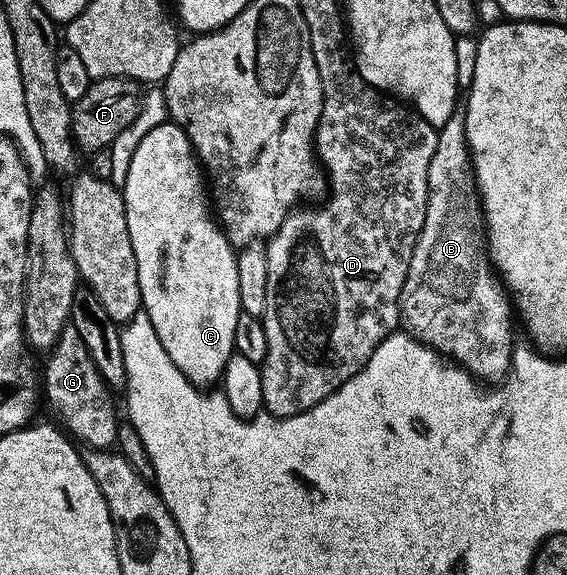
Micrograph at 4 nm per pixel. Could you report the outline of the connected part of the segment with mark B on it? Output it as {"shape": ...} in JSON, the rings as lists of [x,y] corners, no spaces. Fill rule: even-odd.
{"shape":[[[456,113],[438,130],[440,143],[438,144],[438,152],[434,152],[434,160],[430,160],[430,172],[428,179],[430,180],[430,192],[428,193],[428,211],[426,212],[426,224],[420,233],[418,244],[414,248],[414,260],[410,260],[410,272],[406,276],[406,284],[402,288],[402,300],[400,301],[400,320],[403,329],[412,338],[417,338],[419,342],[423,342],[425,346],[432,347],[437,354],[445,359],[451,360],[453,363],[459,364],[464,368],[472,368],[476,362],[476,357],[481,354],[482,357],[488,358],[491,354],[496,354],[500,350],[500,358],[504,364],[511,363],[514,353],[514,345],[512,346],[512,310],[514,314],[514,306],[508,303],[510,299],[509,291],[506,289],[505,283],[498,277],[497,271],[494,269],[494,263],[488,252],[488,239],[486,237],[484,216],[480,204],[480,196],[476,188],[476,180],[472,169],[472,154],[468,150],[468,137],[466,136],[466,124],[464,123],[464,114]]]}

